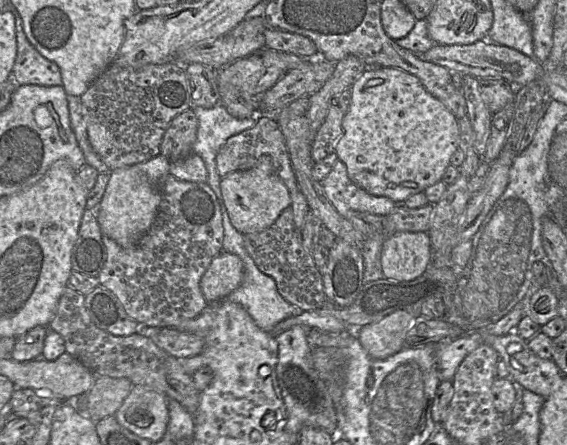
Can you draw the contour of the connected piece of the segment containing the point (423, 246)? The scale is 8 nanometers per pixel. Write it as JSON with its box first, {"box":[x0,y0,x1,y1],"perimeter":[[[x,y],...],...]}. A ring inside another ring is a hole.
{"box":[381,232,431,280],"perimeter":[[[397,232],[383,243],[381,265],[387,279],[414,280],[428,269],[431,261],[428,232]]]}

